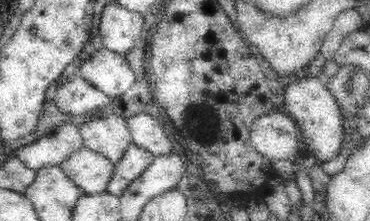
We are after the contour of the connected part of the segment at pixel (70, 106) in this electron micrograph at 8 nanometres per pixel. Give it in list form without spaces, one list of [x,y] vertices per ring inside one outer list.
[[[81,74],[70,75],[64,84],[56,88],[53,102],[60,110],[80,114],[94,108],[102,108],[108,104],[108,95],[91,85]]]

